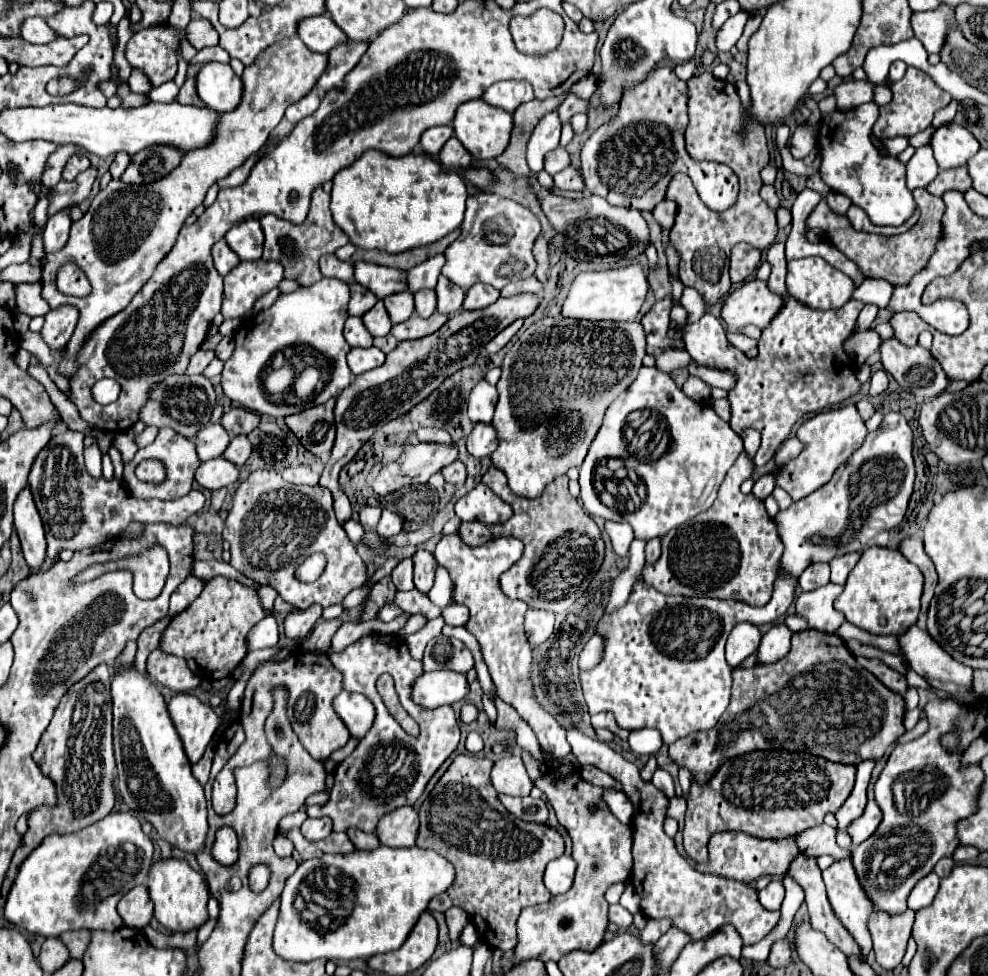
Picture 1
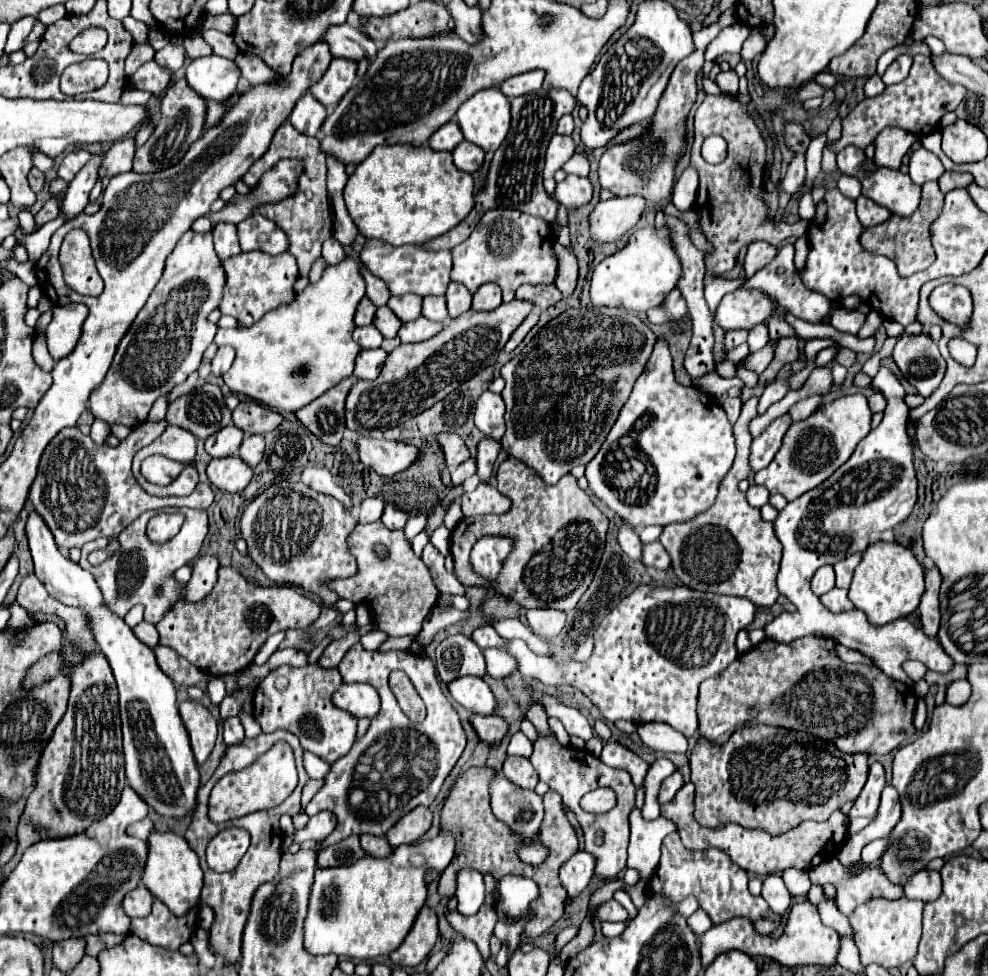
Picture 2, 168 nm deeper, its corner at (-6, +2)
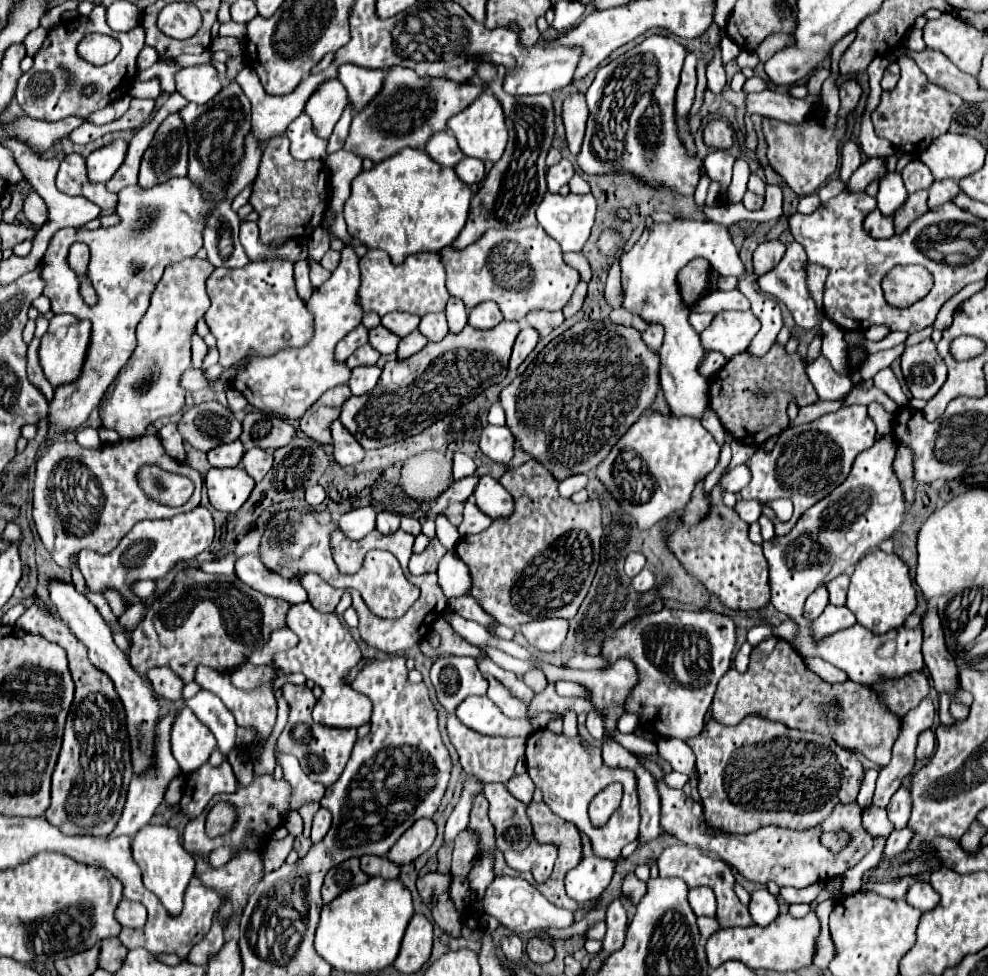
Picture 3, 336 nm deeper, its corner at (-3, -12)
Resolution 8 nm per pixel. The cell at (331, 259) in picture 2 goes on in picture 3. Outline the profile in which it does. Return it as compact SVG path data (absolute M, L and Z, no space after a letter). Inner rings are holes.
M328 251L324 257L322 257L322 261L320 261L320 265L324 267L324 269L328 269L330 273L338 267L338 263L340 263L340 253L336 253L336 251Z

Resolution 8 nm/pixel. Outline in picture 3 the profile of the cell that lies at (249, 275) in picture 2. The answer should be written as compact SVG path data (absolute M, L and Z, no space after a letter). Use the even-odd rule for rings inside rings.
M276 261L276 263L248 263L240 269L214 269L208 277L208 297L212 301L204 319L210 327L210 333L218 339L220 365L230 367L244 359L250 353L256 355L272 355L276 349L286 345L304 345L312 337L312 315L308 315L306 305L300 301L294 289L294 263ZM284 333L292 333L290 341L284 341Z

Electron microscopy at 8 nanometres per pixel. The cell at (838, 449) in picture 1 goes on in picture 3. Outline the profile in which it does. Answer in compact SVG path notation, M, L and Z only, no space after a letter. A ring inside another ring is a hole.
M846 405L812 423L790 427L780 433L778 443L770 453L758 449L752 459L746 461L752 471L752 481L740 495L744 499L760 499L766 503L762 513L774 523L776 535L786 535L808 507L824 499L848 477L856 455L864 449L870 449L876 441L874 437L876 427L864 405ZM774 499L790 499L794 503L794 515L790 521L780 521L776 517L768 505Z

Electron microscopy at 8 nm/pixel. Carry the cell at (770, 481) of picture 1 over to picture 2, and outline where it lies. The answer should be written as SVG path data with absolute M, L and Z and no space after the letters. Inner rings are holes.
M751 485L751 487L747 489L747 501L749 501L749 505L753 505L753 507L763 507L763 505L769 501L769 493L767 493L767 489L763 489L761 485Z

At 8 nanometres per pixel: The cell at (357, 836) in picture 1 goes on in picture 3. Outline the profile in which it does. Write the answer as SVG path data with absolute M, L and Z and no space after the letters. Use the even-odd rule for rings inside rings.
M364 855L364 857L360 857L360 865L362 865L362 871L368 873L370 877L396 879L400 875L400 867L396 863L392 863L390 859L386 859L386 857Z

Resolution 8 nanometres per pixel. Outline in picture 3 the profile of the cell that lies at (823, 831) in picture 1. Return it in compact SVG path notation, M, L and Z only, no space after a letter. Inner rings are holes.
M908 829L892 831L890 837L888 837L888 841L886 841L886 847L882 851L882 859L892 859L892 857L900 855L908 847L910 837L912 837L912 831L908 831Z

